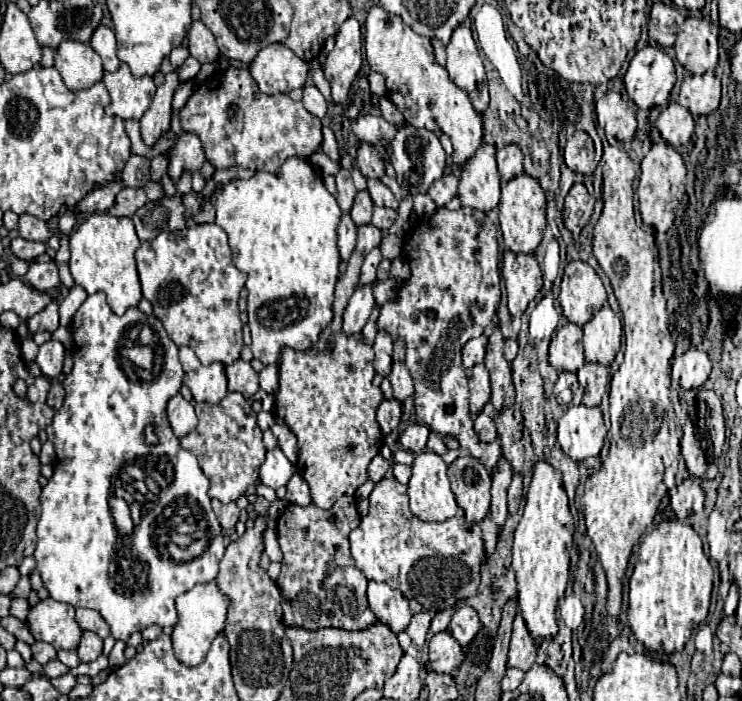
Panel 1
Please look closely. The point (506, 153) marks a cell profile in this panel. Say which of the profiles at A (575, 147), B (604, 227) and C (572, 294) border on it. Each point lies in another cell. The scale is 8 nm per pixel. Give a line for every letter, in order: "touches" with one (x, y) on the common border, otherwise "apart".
A: apart
B: apart
C: apart

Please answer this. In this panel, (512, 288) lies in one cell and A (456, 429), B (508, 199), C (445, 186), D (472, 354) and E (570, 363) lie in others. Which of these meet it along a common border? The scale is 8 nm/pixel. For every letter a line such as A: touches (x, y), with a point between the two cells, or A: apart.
A: touches (501, 280)
B: touches (518, 252)
C: apart
D: apart
E: apart

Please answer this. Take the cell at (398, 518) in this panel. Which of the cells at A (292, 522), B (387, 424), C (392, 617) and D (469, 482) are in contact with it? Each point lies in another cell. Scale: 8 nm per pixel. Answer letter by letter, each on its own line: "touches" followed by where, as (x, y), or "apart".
A: touches (351, 554)
B: apart
C: touches (391, 587)
D: touches (468, 519)

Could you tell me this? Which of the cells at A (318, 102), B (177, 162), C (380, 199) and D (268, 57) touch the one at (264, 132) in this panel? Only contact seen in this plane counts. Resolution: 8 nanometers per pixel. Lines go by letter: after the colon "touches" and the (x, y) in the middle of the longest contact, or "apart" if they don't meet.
A: touches (309, 111)
B: touches (200, 140)
C: apart
D: touches (259, 88)

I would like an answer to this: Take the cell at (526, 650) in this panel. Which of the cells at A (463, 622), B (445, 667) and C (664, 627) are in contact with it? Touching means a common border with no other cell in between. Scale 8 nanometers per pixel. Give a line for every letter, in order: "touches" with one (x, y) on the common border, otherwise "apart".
A: apart
B: apart
C: apart

